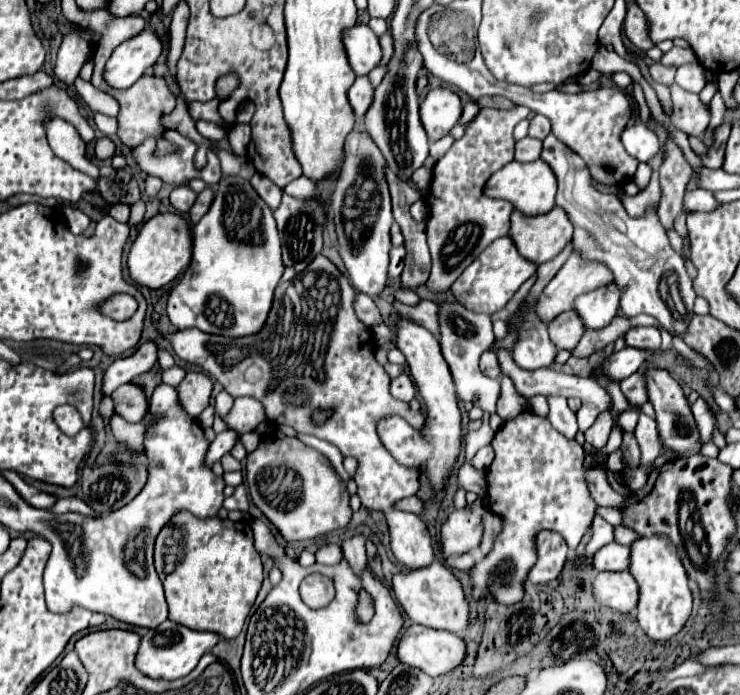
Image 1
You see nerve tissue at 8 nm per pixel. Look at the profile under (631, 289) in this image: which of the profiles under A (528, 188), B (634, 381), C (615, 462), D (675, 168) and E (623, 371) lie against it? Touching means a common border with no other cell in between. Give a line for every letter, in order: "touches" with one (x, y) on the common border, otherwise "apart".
A: touches (555, 177)
B: apart
C: apart
D: touches (659, 221)
E: apart

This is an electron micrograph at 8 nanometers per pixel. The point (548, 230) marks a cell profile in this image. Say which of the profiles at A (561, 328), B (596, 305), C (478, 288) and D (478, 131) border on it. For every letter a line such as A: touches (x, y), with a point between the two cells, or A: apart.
A: apart
B: apart
C: touches (520, 253)
D: touches (509, 221)

